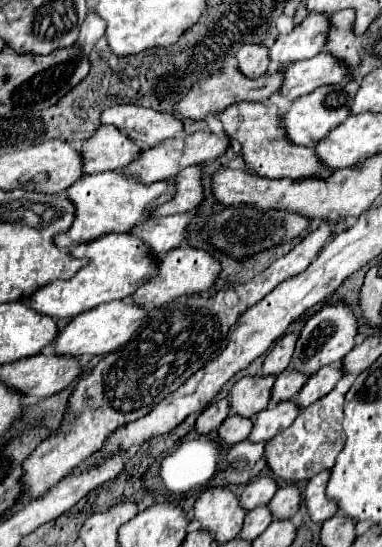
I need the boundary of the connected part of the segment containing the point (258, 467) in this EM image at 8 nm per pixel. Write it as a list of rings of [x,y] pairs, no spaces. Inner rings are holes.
[[[243,440],[227,452],[227,468],[225,468],[225,478],[229,484],[245,484],[257,474],[263,472],[267,466],[265,456],[265,442],[249,442]]]

